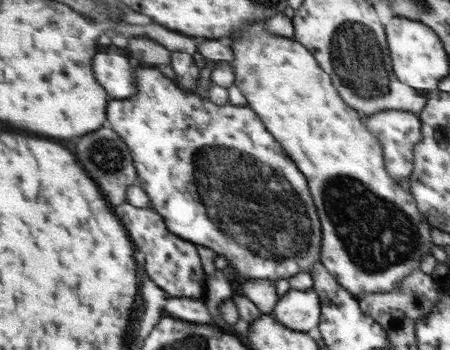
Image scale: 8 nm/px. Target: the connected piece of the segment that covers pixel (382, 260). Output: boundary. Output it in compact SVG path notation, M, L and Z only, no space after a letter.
M256 22L242 30L232 50L236 86L246 97L248 106L262 118L270 134L310 180L310 192L314 194L314 202L318 202L318 210L322 210L322 230L326 230L322 264L356 299L364 293L394 290L398 282L420 268L424 256L432 255L434 242L431 225L426 216L422 216L413 193L404 190L400 182L388 175L378 138L366 128L360 112L346 106L330 74L322 70L316 56L296 39L272 36L264 30L262 22Z

